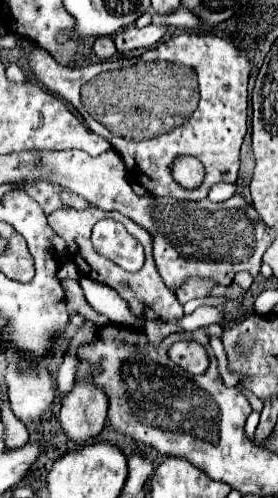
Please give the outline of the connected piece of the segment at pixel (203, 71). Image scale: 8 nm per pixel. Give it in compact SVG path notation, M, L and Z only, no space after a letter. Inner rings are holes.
M181 34L175 40L161 42L157 48L129 60L105 60L99 64L65 68L59 66L39 44L21 38L19 50L35 80L47 90L65 98L85 120L89 130L103 136L121 154L129 180L141 184L153 196L171 196L177 200L203 200L213 184L237 180L239 148L247 134L247 80L249 58L229 40L213 34ZM177 154L189 154L203 162L205 180L195 190L183 190L169 174L169 164Z

